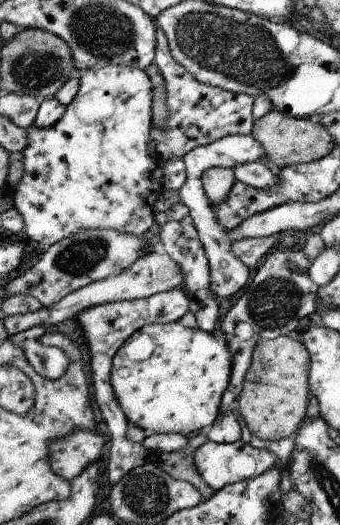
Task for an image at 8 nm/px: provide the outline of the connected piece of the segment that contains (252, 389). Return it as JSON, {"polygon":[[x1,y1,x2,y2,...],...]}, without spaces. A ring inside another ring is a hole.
{"polygon":[[294,334,290,337,260,338,256,342,237,401,246,427,258,439,275,442,293,437,300,429,306,417,306,407,309,407,308,395,312,393,308,389,308,365,312,365,312,357,308,357,306,348,296,341]]}

